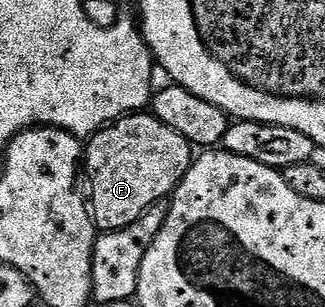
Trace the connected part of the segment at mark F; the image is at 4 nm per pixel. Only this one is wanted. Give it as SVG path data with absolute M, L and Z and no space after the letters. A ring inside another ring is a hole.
M150 112L132 113L99 130L85 145L85 181L91 184L89 208L96 230L124 229L133 223L133 219L141 219L141 215L153 203L168 200L175 188L181 183L183 176L189 171L193 160L193 146L186 141L173 127L165 127Z

